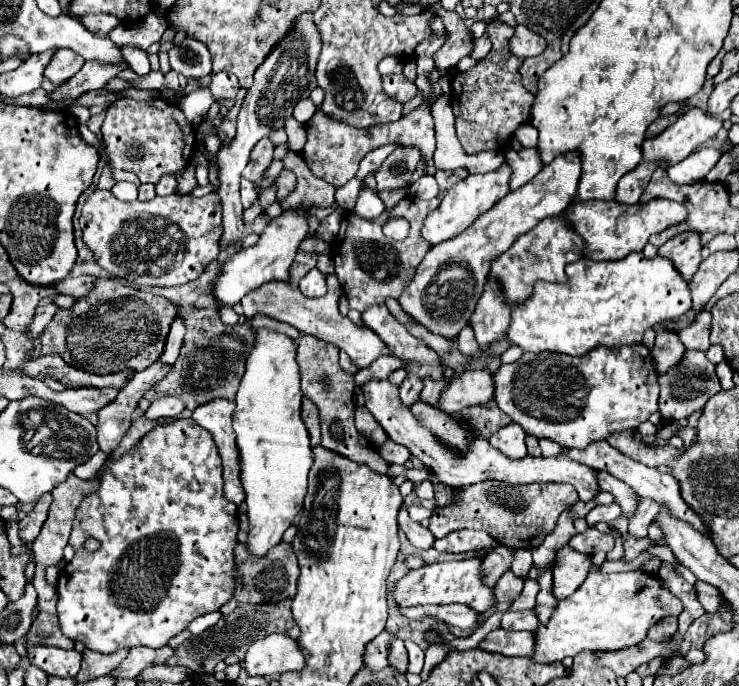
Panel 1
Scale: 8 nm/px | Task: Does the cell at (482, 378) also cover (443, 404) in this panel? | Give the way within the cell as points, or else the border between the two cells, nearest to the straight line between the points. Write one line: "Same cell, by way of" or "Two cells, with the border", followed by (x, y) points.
Same cell, by way of (463, 394)

